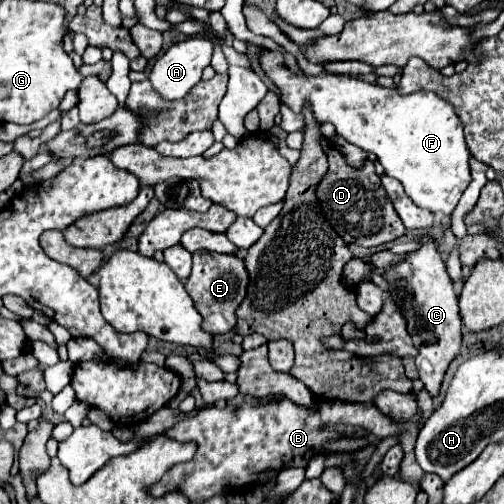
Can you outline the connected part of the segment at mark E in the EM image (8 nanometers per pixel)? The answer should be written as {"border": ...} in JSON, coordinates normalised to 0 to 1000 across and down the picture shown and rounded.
{"border":[[[417,498],[381,502],[381,542],[365,569],[381,589],[389,617],[401,625],[401,653],[409,661],[417,665],[452,661],[468,649],[468,613],[488,589],[492,558],[496,550],[492,550],[484,514],[476,506],[417,502]]]}

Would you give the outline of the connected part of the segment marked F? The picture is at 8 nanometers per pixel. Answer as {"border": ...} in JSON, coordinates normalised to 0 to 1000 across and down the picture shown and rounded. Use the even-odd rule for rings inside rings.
{"border":[[[544,101],[524,105],[516,125],[556,177],[556,196],[567,200],[583,224],[595,224],[599,208],[615,204],[627,240],[663,244],[675,272],[750,312],[762,339],[798,363],[806,387],[829,411],[881,427],[901,419],[937,351],[917,244],[897,208],[853,181],[794,188],[782,173],[762,177],[746,165],[722,165],[687,149],[583,149],[567,133],[563,113]]]}

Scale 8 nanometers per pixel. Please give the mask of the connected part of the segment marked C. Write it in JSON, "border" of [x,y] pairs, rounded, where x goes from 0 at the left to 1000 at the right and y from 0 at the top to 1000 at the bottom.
{"border":[[[853,466],[825,470],[833,482],[829,494],[798,506],[794,518],[778,522],[762,554],[770,558],[770,585],[790,605],[798,629],[806,633],[806,649],[817,681],[829,692],[825,732],[837,752],[845,776],[861,788],[869,784],[877,748],[889,732],[889,720],[913,700],[917,681],[917,637],[909,629],[909,585],[897,573],[897,554],[885,538],[881,518],[869,502],[869,482]]]}

